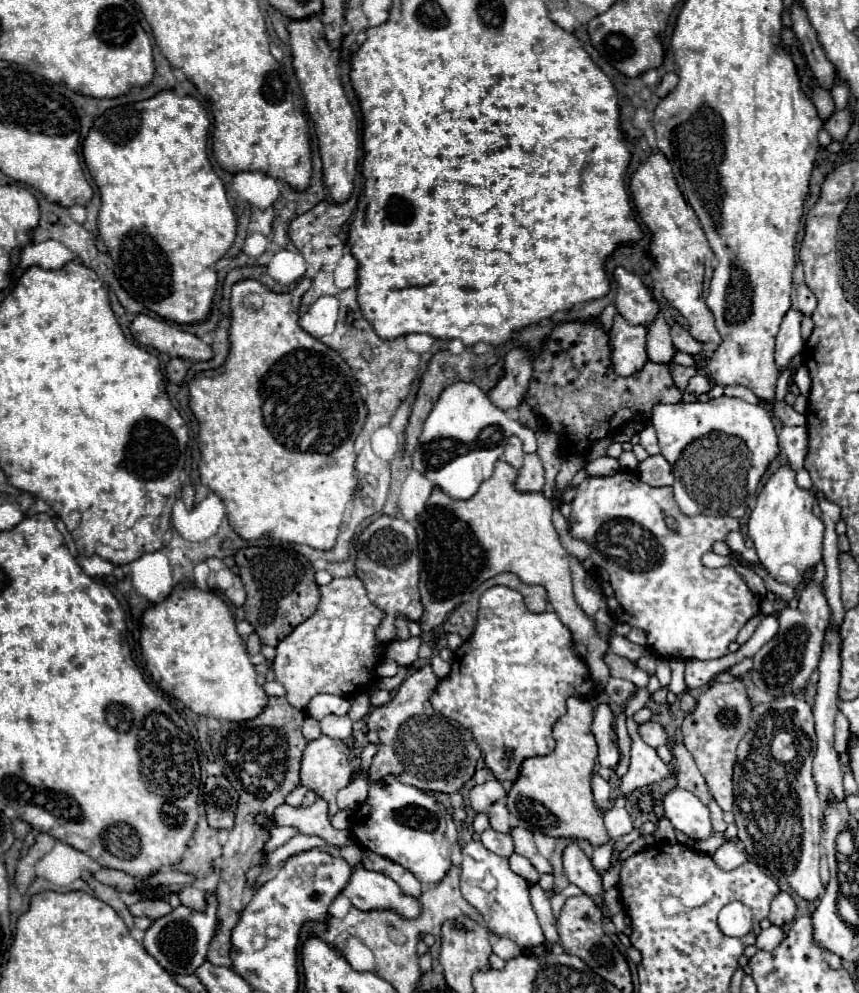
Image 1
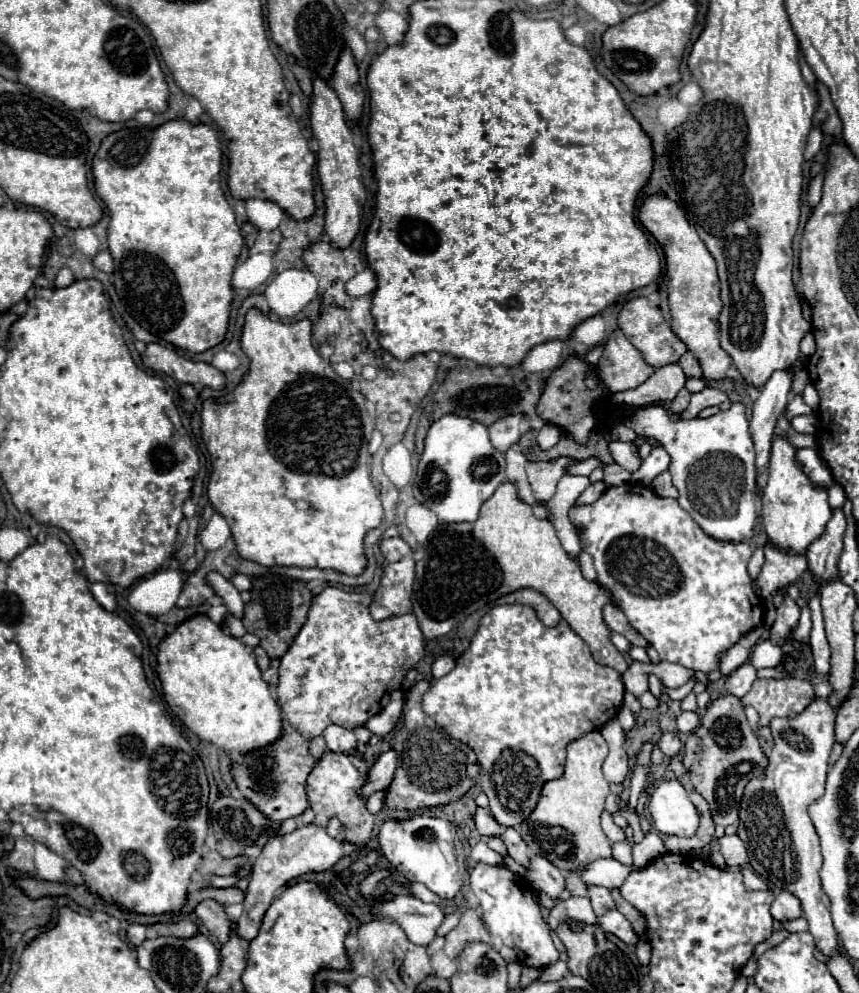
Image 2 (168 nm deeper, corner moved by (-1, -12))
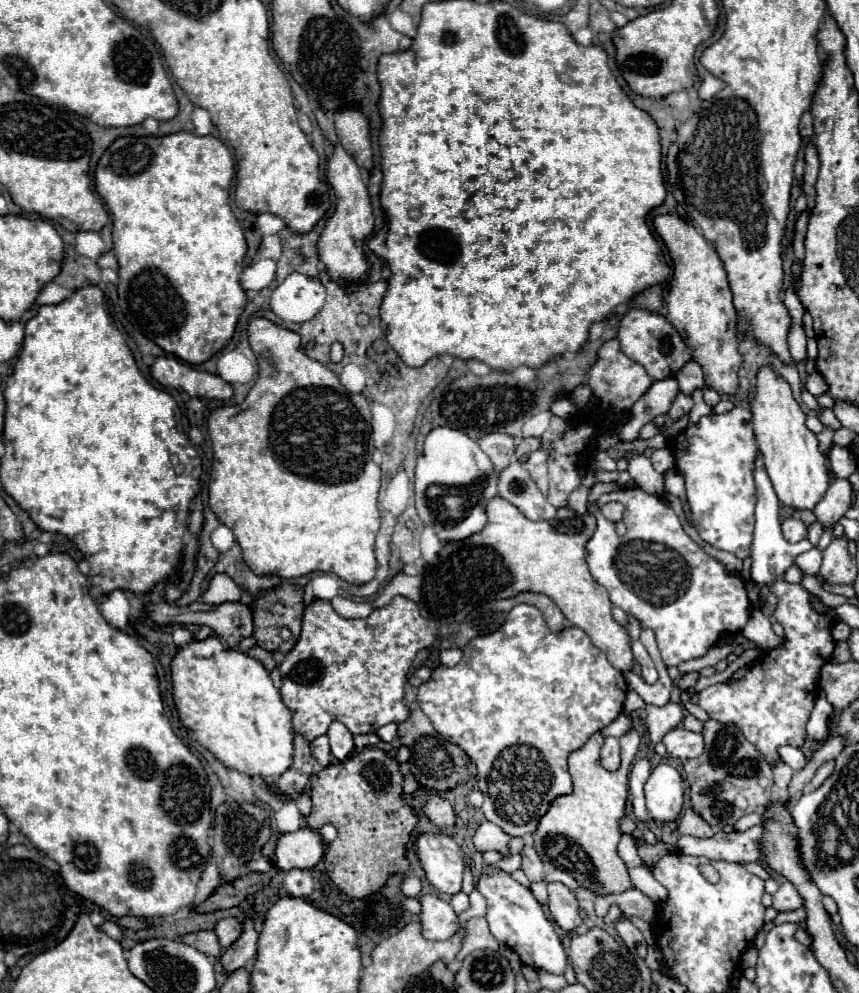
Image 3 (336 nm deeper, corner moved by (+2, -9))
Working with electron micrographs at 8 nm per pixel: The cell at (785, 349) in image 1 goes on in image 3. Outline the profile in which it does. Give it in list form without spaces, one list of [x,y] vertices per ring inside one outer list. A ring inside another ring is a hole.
[[[758,454],[756,458],[756,466],[754,466],[754,486],[756,486],[756,530],[754,530],[754,542],[752,542],[752,580],[756,584],[770,584],[776,578],[780,578],[788,566],[792,564],[792,560],[802,554],[808,552],[812,548],[812,544],[808,542],[808,546],[792,546],[788,540],[784,540],[782,530],[780,530],[780,520],[778,520],[778,498],[776,492],[772,488],[772,482],[764,470],[764,460]]]

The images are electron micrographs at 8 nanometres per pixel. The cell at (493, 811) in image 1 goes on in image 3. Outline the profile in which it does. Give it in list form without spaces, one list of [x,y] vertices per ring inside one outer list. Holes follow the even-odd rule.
[[[526,840],[524,848],[522,848],[522,870],[524,874],[530,878],[530,882],[538,882],[544,878],[544,864],[542,860],[538,858],[536,850],[532,848],[532,844]]]

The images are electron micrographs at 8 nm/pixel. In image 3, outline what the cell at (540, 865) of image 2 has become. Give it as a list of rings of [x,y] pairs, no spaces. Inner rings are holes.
[[[562,882],[548,884],[548,908],[564,932],[572,932],[582,924],[576,896]]]

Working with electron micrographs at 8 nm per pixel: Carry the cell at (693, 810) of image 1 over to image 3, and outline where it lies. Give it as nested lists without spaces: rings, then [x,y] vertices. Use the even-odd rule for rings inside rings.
[[[660,764],[654,768],[644,784],[644,794],[652,820],[666,824],[680,818],[684,808],[684,780],[670,764]]]

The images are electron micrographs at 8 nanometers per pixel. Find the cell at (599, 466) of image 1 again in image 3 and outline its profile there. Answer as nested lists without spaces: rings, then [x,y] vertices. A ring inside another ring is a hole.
[[[512,460],[512,464],[500,472],[498,496],[512,502],[530,520],[550,520],[558,512],[558,508],[554,508],[548,498],[540,494],[534,480],[518,460]]]

